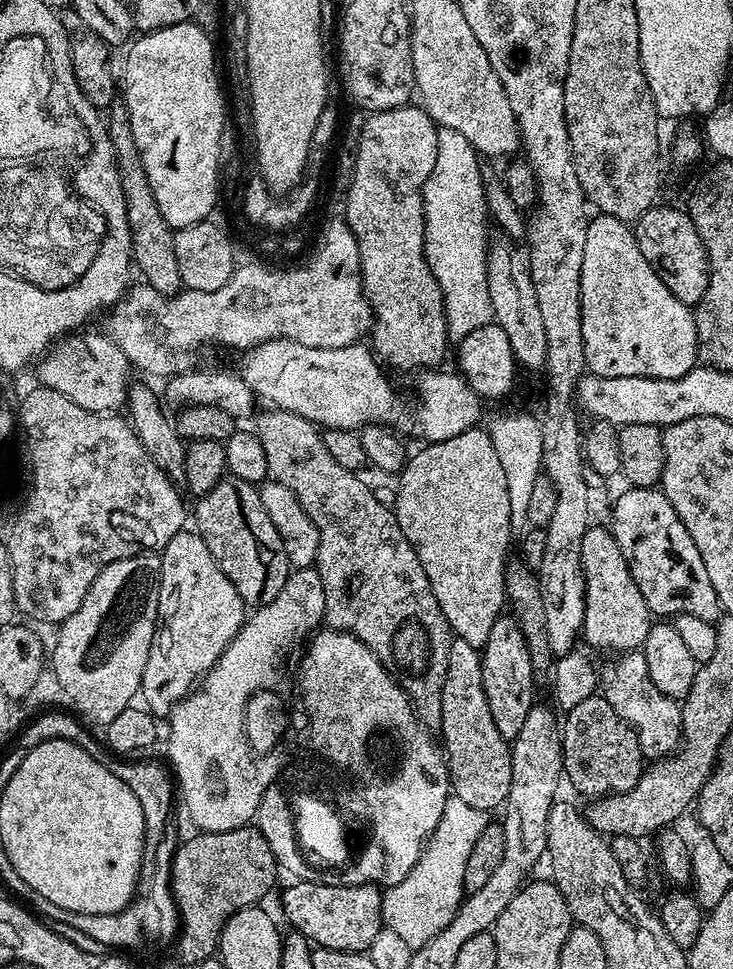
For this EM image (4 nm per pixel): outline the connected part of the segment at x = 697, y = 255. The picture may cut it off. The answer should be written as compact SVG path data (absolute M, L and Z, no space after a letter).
M653 206L635 221L634 231L638 250L642 250L642 258L650 262L650 266L666 282L666 290L678 298L678 302L695 306L706 291L708 278L707 252L694 223L688 217L687 211L680 208L660 208Z

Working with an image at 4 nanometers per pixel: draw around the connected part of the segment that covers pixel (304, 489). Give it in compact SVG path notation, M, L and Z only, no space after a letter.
M273 407L272 412L261 411L255 417L254 431L266 453L266 466L271 479L277 480L306 510L310 522L318 526L318 554L315 570L322 578L322 590L326 594L324 624L333 632L349 632L357 636L382 662L382 666L396 679L396 684L412 703L416 717L425 729L436 730L442 718L442 682L446 678L446 658L454 639L451 628L434 598L430 578L414 554L414 546L402 534L396 513L388 508L363 484L357 473L345 470L334 462L330 450L326 450L321 429L298 414Z

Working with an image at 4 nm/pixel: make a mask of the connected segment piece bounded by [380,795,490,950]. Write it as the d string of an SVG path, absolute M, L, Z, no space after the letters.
M449 795L446 806L442 806L442 818L438 818L438 826L430 834L430 838L424 841L424 849L410 874L402 878L393 888L383 889L382 906L380 907L380 918L383 927L394 930L413 950L421 948L434 934L446 930L454 918L454 914L460 908L460 902L466 893L464 890L464 875L466 874L466 858L470 858L470 850L474 850L474 842L482 838L486 826L490 823L489 817L482 810L474 810L462 798Z

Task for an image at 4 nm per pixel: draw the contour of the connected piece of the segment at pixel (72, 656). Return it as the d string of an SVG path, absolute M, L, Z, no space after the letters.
M141 554L122 558L118 562L110 562L110 566L100 571L82 606L78 606L78 610L74 610L74 614L59 625L55 633L56 645L50 649L50 672L56 675L65 698L77 708L75 711L85 721L93 720L99 726L106 726L135 701L132 699L137 699L142 670L146 670L146 658L150 658L150 646L156 633L159 593L159 555Z

